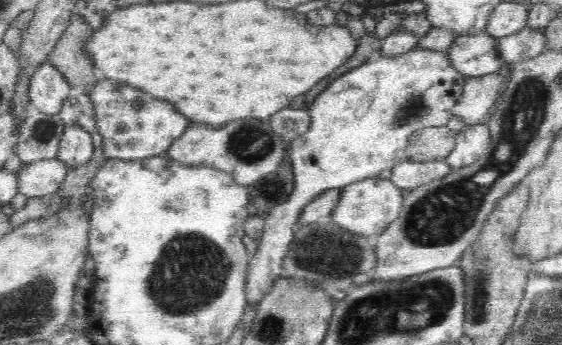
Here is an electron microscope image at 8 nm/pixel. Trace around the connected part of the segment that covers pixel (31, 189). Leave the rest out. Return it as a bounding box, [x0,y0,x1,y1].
[16,159,70,198]

